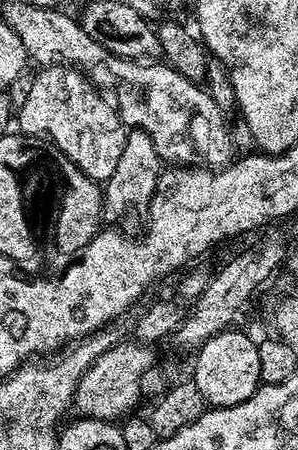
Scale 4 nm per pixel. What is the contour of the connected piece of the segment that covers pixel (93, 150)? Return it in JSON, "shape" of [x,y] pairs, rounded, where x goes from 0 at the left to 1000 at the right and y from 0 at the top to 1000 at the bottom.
{"shape":[[[232,144],[144,147],[117,164],[81,242],[54,249],[57,289],[81,300],[164,309],[295,393],[362,400],[416,333],[430,284],[396,256],[393,236],[352,216],[262,151]]]}

